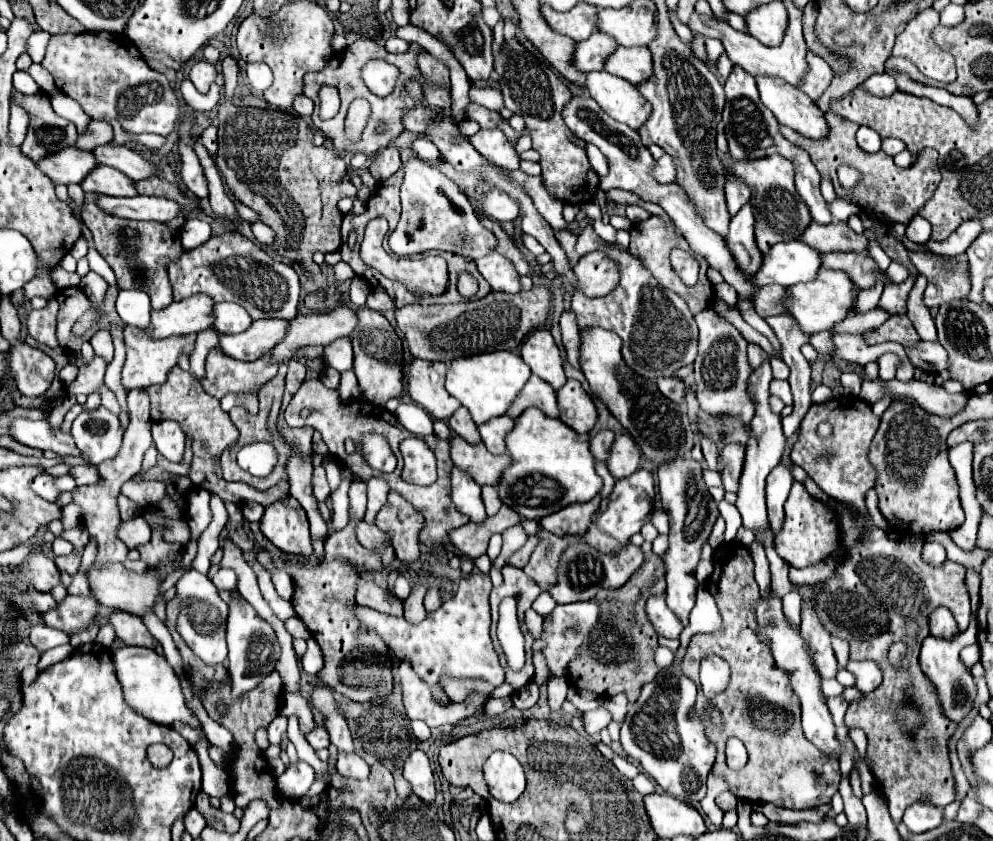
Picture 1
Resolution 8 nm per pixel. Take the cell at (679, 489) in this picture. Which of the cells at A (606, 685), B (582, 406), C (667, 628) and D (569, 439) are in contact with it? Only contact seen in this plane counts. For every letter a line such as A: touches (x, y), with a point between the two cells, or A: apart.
A: touches (665, 574)
B: apart
C: touches (672, 611)
D: apart

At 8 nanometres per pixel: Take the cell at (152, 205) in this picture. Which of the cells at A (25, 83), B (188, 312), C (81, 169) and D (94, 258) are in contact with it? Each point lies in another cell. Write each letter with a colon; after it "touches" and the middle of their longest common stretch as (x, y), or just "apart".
A: apart
B: apart
C: apart
D: apart

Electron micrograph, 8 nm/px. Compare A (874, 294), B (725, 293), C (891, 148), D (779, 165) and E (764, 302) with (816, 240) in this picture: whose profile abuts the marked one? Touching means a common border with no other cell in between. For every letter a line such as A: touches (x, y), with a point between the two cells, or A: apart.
A: apart
B: apart
C: apart
D: touches (806, 229)
E: apart

